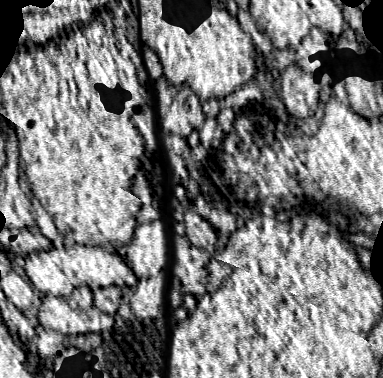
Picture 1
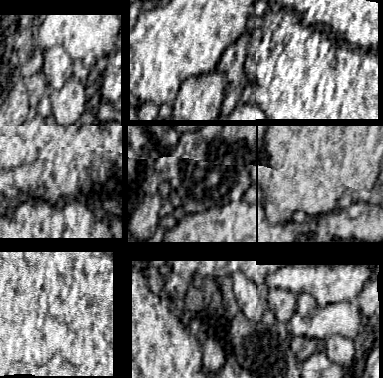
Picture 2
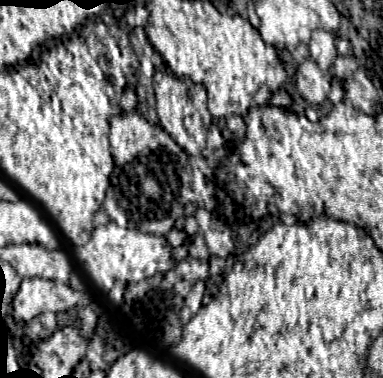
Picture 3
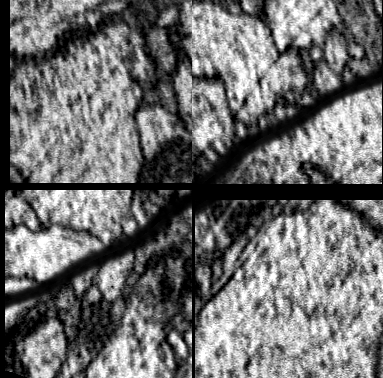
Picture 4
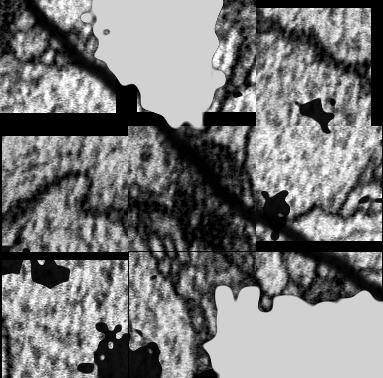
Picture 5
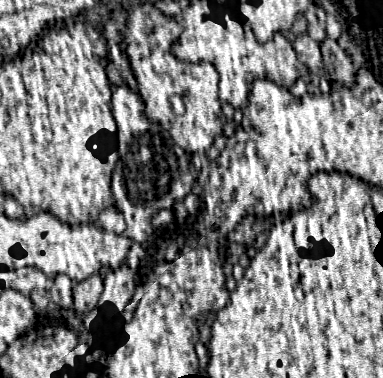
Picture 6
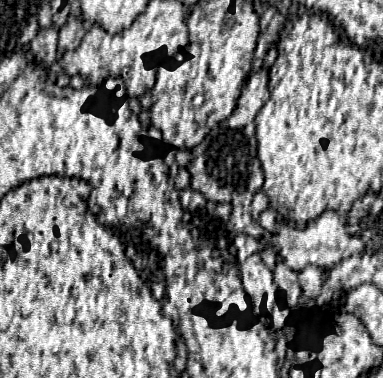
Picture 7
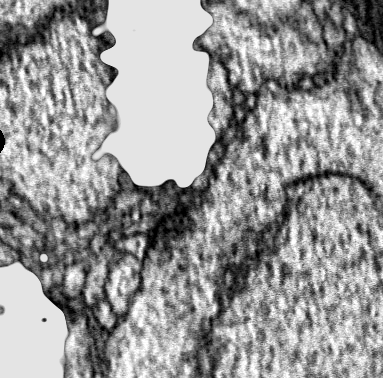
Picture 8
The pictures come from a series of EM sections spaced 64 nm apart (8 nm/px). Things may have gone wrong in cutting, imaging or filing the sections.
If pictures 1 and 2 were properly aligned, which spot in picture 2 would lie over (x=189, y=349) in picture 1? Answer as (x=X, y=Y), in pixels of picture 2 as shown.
(x=182, y=350)

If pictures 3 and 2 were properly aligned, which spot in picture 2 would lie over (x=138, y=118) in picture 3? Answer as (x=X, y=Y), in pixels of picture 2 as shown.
(x=245, y=103)

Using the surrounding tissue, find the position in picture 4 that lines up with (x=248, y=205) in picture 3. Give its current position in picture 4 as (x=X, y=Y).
(x=242, y=173)

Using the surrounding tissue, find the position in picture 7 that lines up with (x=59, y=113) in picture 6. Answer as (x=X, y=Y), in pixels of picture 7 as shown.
(x=316, y=107)

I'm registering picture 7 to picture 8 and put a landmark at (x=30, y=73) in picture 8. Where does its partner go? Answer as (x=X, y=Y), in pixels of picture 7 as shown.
(x=352, y=73)

